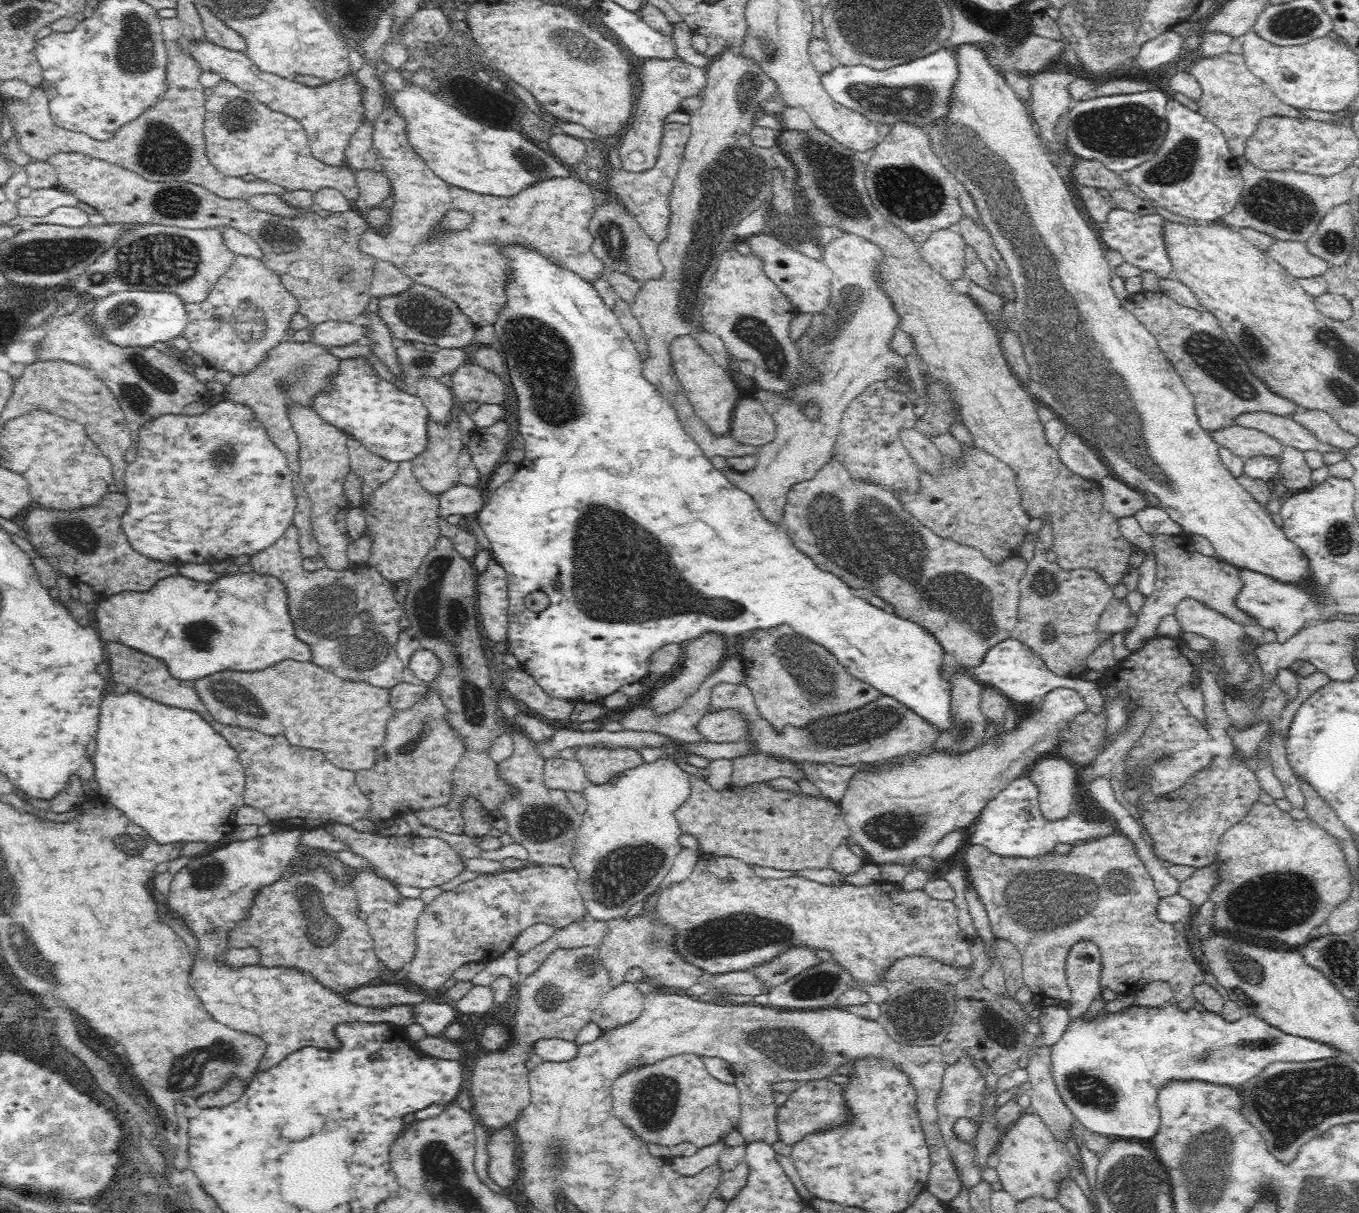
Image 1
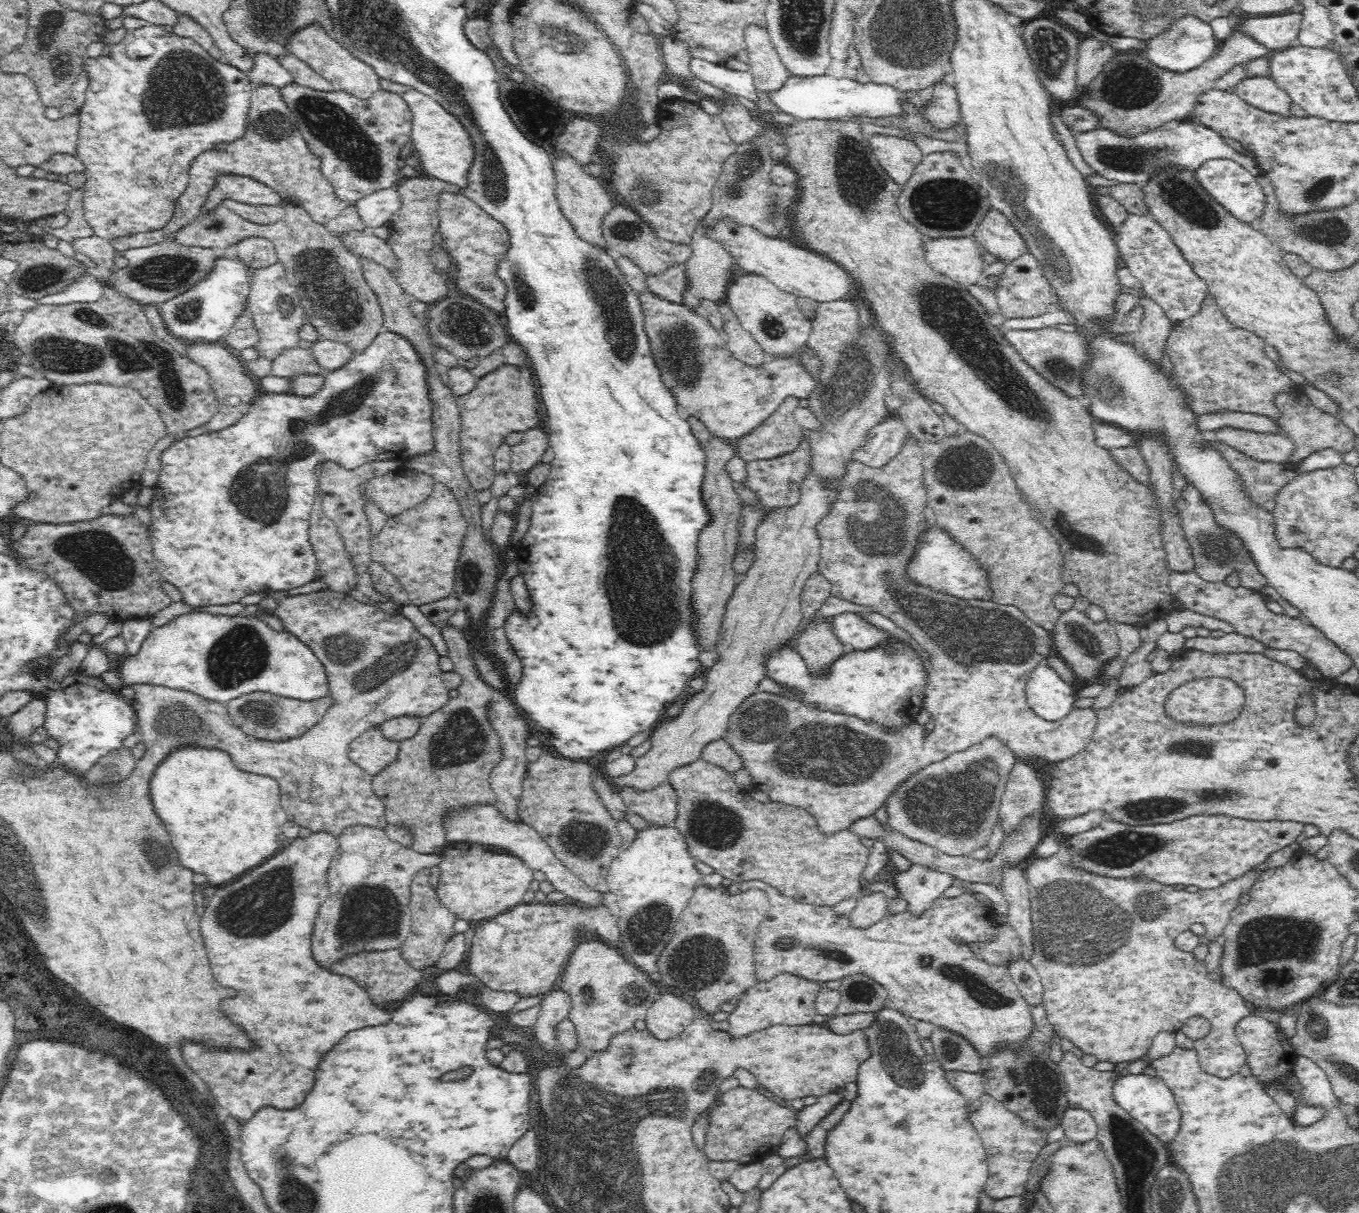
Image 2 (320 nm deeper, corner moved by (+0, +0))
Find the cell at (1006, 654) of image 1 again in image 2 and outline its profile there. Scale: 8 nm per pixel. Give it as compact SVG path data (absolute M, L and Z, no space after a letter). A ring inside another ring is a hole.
M1046 663L1033 666L1024 684L1028 707L1043 720L1057 720L1072 712L1076 688L1069 686Z

